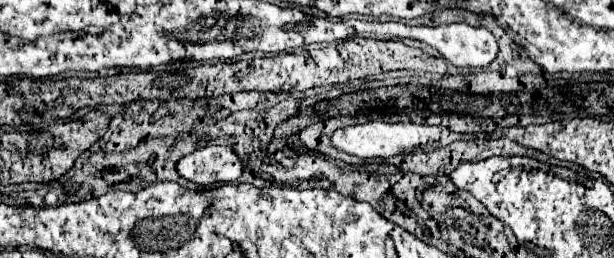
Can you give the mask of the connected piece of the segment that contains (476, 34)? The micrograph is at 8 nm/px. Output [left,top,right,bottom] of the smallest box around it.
[383,21,499,67]

